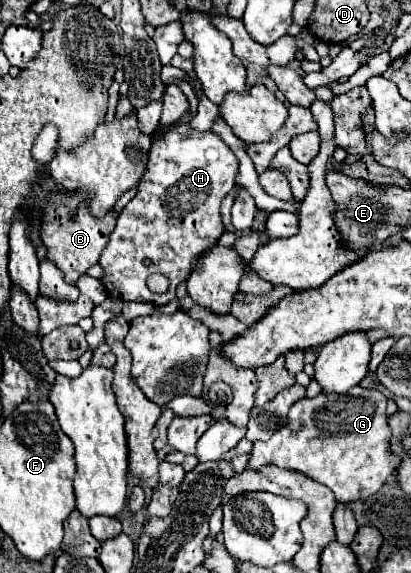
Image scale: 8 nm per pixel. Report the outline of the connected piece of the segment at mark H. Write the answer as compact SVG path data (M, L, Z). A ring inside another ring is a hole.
M191 108L185 110L179 122L161 126L161 136L153 140L151 160L147 164L147 178L143 178L143 186L139 186L135 198L119 214L117 226L111 232L111 240L101 254L99 264L105 270L101 282L107 288L111 298L143 300L143 302L155 302L155 304L171 302L175 298L177 284L189 278L191 268L197 262L199 254L215 246L219 236L223 234L221 202L235 186L235 174L237 174L239 160L219 134L211 130L205 130L205 132L193 130L189 116L191 116ZM143 258L151 258L153 264L145 266ZM155 272L165 274L169 278L169 290L165 294L153 294L147 286L147 278Z

